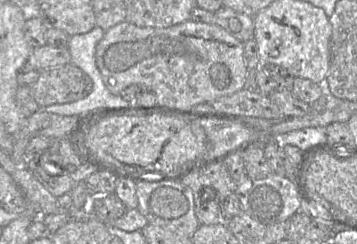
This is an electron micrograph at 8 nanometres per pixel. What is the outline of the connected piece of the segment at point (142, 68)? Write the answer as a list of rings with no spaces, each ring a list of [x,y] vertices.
[[[190,19],[166,28],[140,27],[123,21],[106,30],[96,47],[96,64],[104,84],[114,95],[119,95],[130,85],[142,85],[154,93],[157,101],[154,105],[159,108],[202,113],[192,108],[246,87],[247,67],[243,43],[217,24]]]

